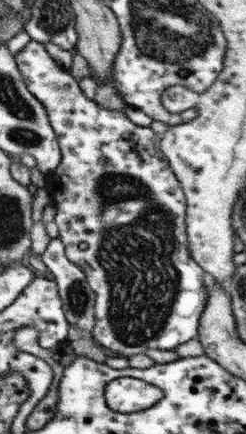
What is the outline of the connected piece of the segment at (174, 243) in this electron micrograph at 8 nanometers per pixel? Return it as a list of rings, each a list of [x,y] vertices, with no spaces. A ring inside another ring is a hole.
[[[30,40],[30,43],[27,43],[20,53],[16,53],[16,61],[30,93],[33,93],[33,96],[40,100],[46,109],[50,126],[58,139],[62,159],[58,164],[58,168],[52,173],[56,175],[56,179],[60,181],[61,185],[54,185],[54,193],[51,194],[52,201],[57,207],[55,222],[59,229],[58,239],[64,245],[66,258],[86,274],[87,282],[94,290],[95,324],[92,331],[94,340],[105,352],[128,358],[136,354],[144,354],[146,349],[173,350],[181,343],[198,338],[201,313],[207,300],[205,281],[208,280],[208,276],[192,260],[185,224],[185,209],[187,206],[185,193],[178,179],[172,173],[169,161],[166,160],[164,153],[159,149],[160,136],[153,133],[150,128],[140,127],[140,125],[132,123],[126,117],[124,110],[104,109],[99,107],[94,100],[84,96],[80,86],[78,86],[79,80],[76,80],[70,72],[62,69],[57,61],[54,61],[44,44],[38,43],[36,40]]]

